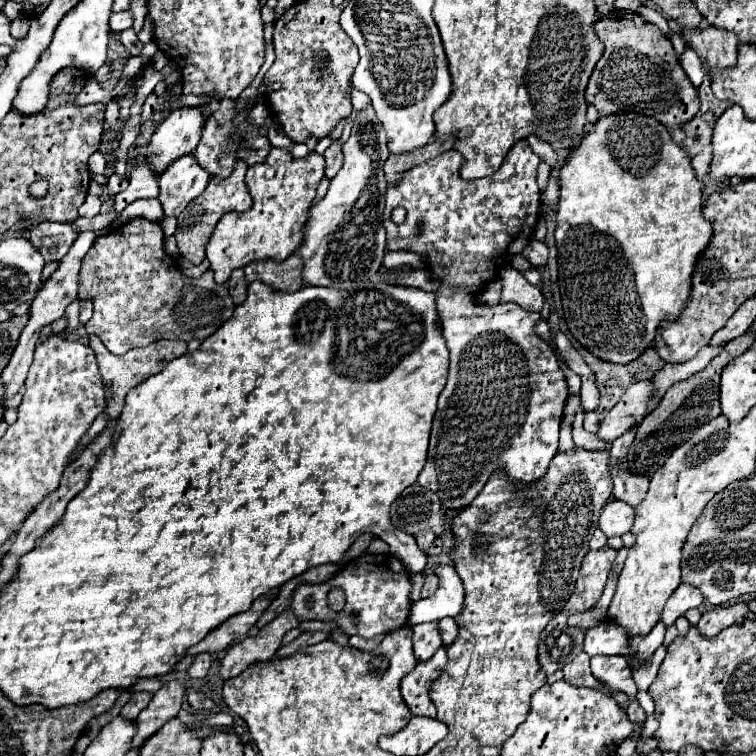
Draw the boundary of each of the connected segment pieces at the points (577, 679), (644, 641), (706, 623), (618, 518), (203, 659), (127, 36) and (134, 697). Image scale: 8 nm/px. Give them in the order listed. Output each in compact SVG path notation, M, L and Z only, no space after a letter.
M581 653L577 655L571 663L567 663L563 667L563 673L565 673L565 681L571 681L575 687L597 687L597 689L603 689L603 685L599 683L599 679L593 677L591 673L591 667L589 667L589 655L587 653Z
M659 621L653 629L651 629L651 633L649 635L645 635L645 637L633 637L631 639L631 649L633 649L633 653L635 653L635 661L631 661L631 669L635 671L635 663L639 661L639 659L649 659L653 653L655 653L655 649L663 643L663 637L665 637L665 623L663 621Z
M735 603L735 605L727 605L727 607L715 607L711 611L705 611L695 627L697 627L699 635L715 637L725 627L731 627L737 619L741 619L745 615L747 615L745 603Z
M609 501L603 507L601 519L599 519L599 529L607 535L607 537L615 537L615 535L625 535L627 531L631 531L635 519L635 509L629 507L623 501Z
M209 653L197 655L193 665L189 667L189 675L195 677L195 679L203 679L209 673L209 667L211 667L211 655Z
M133 29L121 31L121 43L131 51L131 55L139 55L141 49L143 49L143 43L137 39L137 35L135 35Z
M141 691L141 693L131 693L129 703L121 709L121 717L137 719L137 715L139 715L147 705L149 705L151 697L153 697L153 693L145 693L145 691Z

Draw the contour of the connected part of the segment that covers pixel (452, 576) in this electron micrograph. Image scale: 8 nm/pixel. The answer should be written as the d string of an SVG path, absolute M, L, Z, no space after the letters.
M437 565L433 573L439 577L439 587L431 597L411 603L409 611L411 625L439 621L443 617L455 617L463 609L465 591L457 571L451 565Z

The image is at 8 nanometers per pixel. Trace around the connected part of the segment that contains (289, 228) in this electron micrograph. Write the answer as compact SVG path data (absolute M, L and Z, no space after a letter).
M271 149L265 163L249 167L245 183L251 191L253 207L239 215L227 213L217 223L215 233L207 245L207 259L219 285L229 281L233 269L245 267L247 263L259 259L273 259L281 263L301 247L305 239L303 227L309 219L309 207L313 203L315 189L323 179L323 169L323 155L315 153L297 159L287 149Z

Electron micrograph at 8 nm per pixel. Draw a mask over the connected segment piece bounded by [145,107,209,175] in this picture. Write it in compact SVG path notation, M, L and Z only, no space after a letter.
M209 107L173 109L171 115L157 127L145 151L145 155L151 157L149 165L155 175L161 175L175 159L195 151L207 111Z

